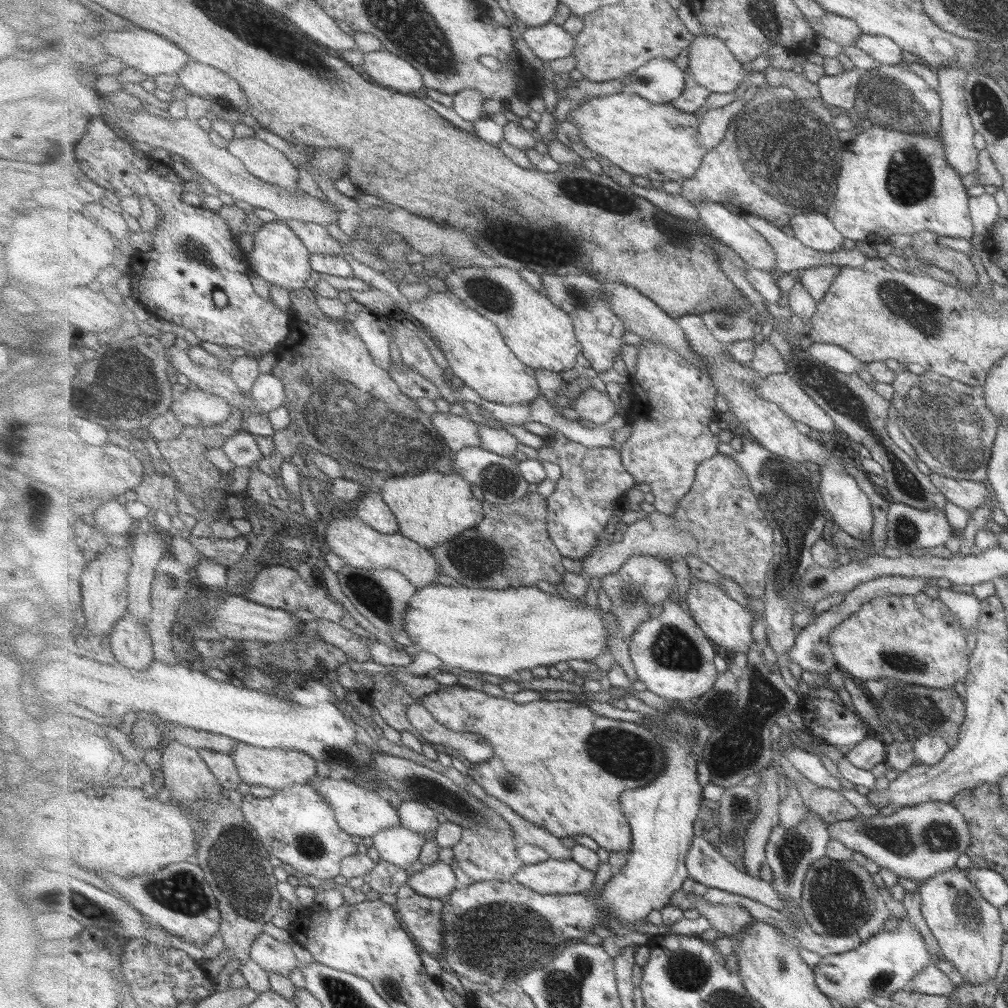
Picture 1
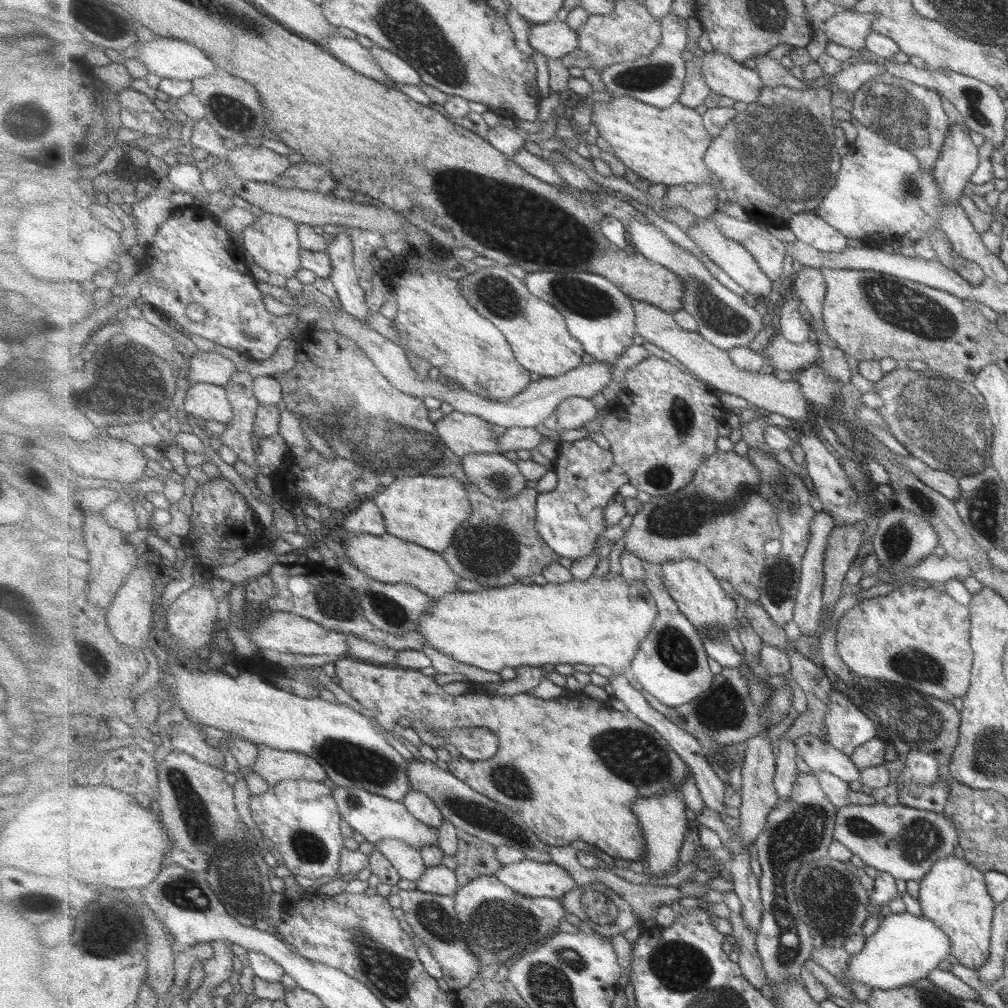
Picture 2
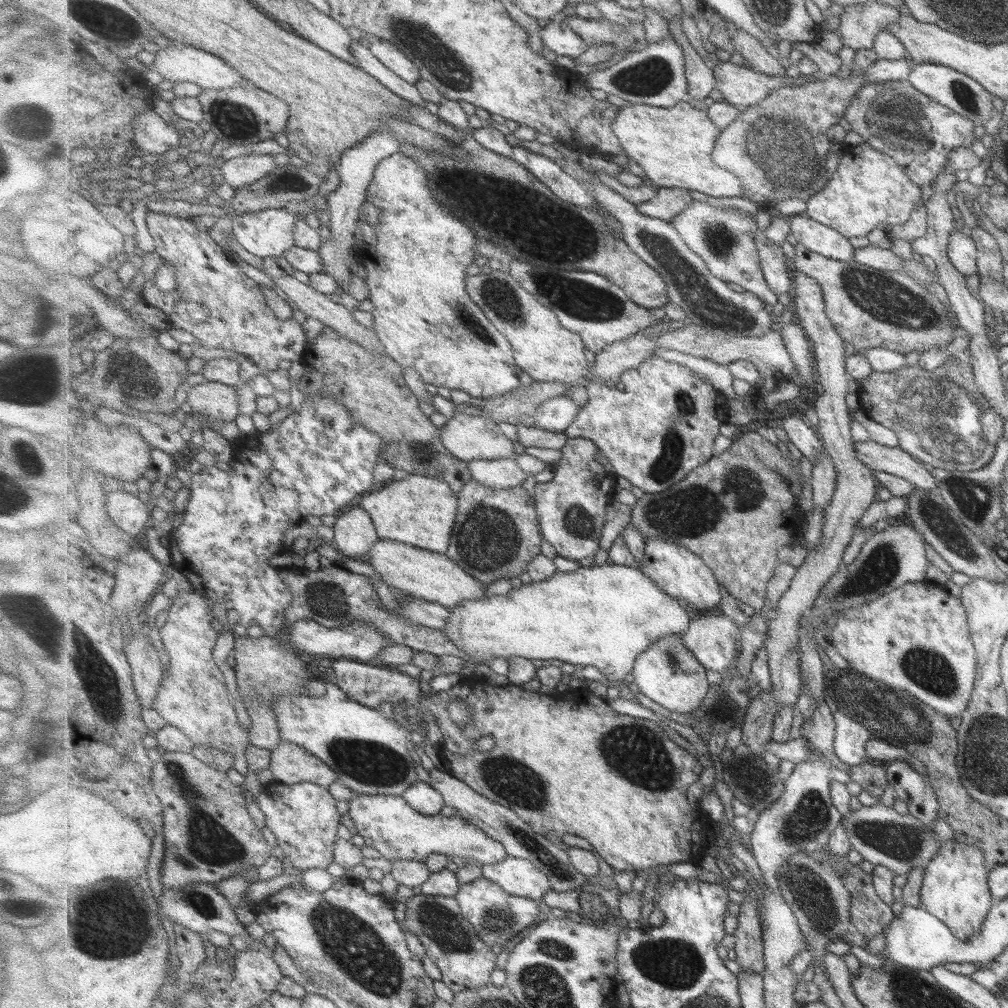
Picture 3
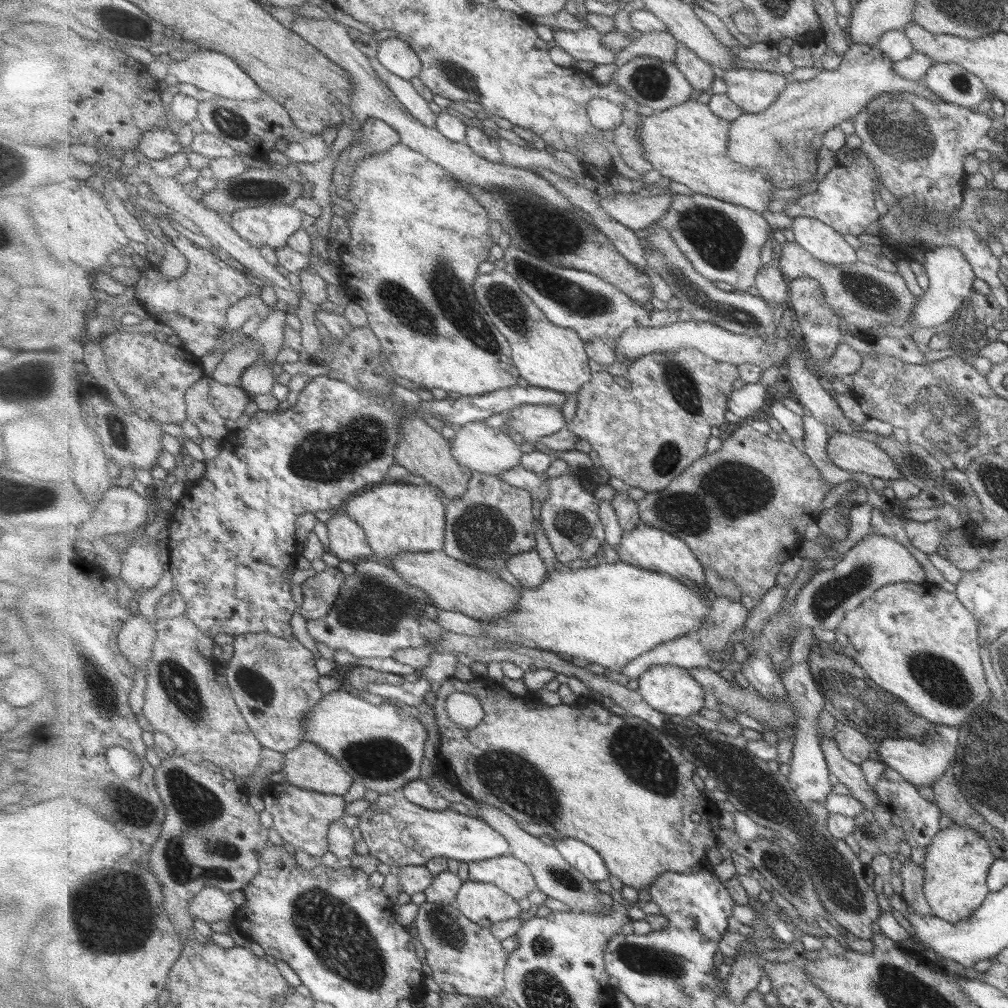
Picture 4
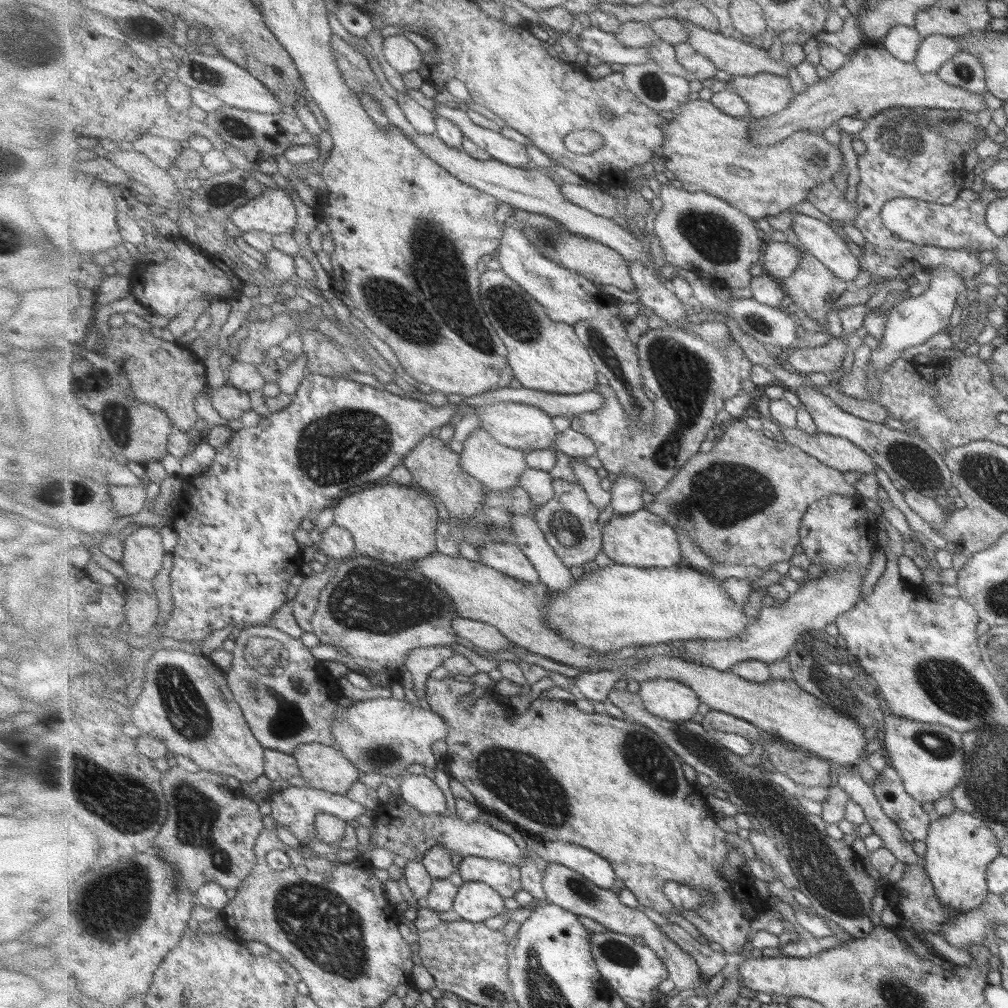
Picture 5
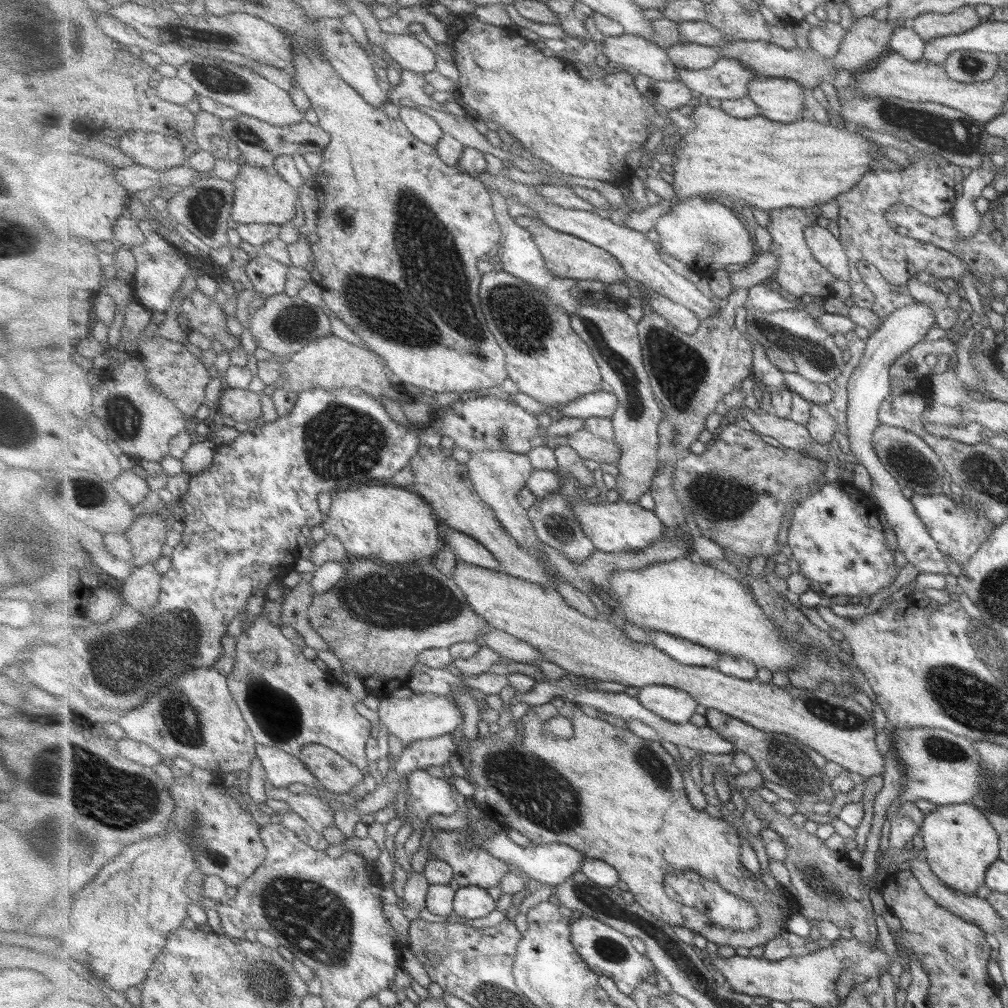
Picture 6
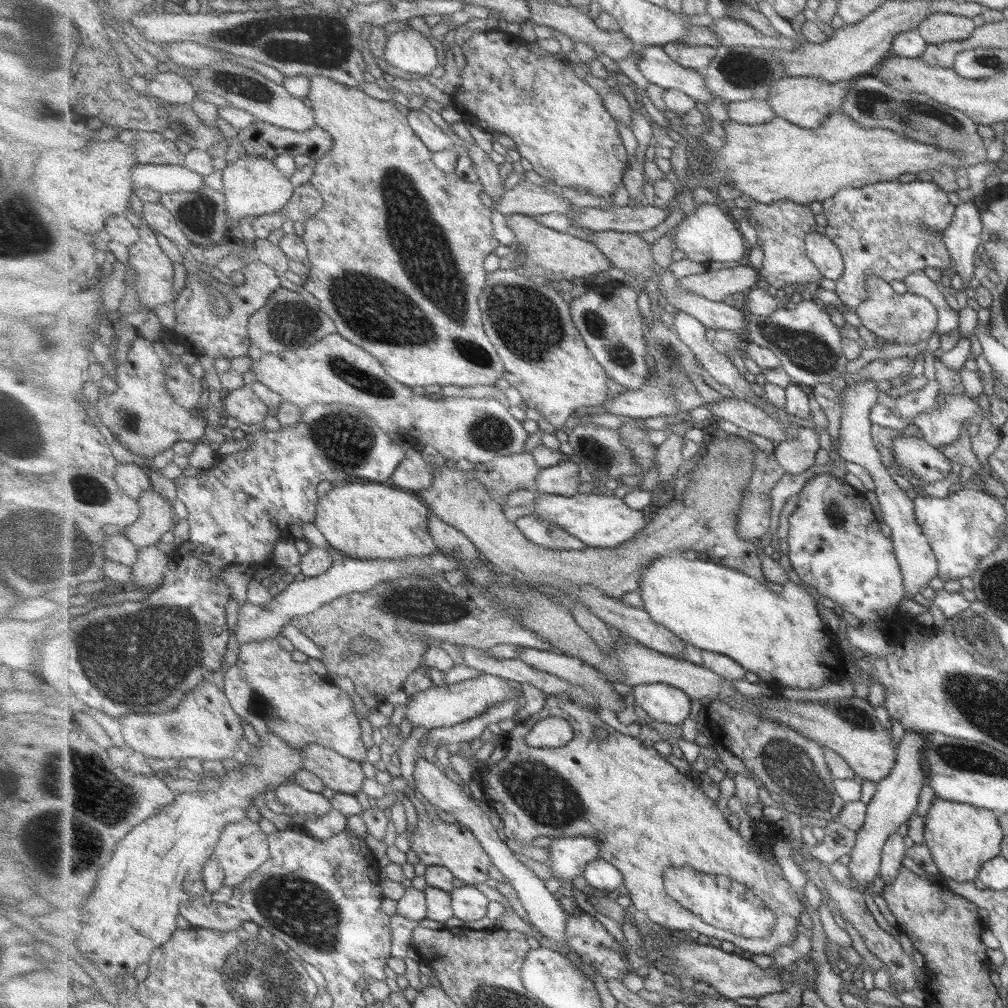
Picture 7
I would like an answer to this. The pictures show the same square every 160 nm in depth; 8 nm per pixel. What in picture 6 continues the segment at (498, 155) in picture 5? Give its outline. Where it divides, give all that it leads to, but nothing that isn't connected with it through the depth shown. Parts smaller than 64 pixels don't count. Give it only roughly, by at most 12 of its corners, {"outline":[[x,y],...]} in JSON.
{"outline":[[403,71],[388,92],[391,100],[407,98],[420,108],[443,110],[425,92],[422,75]]}

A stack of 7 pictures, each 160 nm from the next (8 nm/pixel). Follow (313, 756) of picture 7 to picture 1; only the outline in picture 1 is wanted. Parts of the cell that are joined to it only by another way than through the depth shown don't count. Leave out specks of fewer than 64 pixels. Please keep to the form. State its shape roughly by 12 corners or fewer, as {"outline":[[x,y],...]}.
{"outline":[[237,743],[230,756],[243,783],[274,792],[308,784],[305,752]]}

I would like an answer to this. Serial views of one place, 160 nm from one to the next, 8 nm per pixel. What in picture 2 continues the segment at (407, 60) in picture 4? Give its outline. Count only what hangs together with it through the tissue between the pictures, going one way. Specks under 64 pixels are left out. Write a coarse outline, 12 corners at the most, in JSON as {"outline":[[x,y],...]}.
{"outline":[[370,48],[383,72],[398,85],[422,81],[418,70],[397,53]]}

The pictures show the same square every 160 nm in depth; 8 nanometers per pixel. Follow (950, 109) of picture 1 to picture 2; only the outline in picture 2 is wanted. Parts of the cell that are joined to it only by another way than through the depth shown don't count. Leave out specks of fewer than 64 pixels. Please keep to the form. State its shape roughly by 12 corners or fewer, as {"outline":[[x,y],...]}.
{"outline":[[951,122],[932,170],[946,205],[959,203],[978,152]]}

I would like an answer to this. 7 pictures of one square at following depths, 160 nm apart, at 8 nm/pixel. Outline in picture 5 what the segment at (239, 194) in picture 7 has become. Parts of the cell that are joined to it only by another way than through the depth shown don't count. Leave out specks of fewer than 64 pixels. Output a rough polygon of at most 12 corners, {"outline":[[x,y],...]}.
{"outline":[[280,187],[235,210],[239,233],[277,236],[298,223],[293,193]]}

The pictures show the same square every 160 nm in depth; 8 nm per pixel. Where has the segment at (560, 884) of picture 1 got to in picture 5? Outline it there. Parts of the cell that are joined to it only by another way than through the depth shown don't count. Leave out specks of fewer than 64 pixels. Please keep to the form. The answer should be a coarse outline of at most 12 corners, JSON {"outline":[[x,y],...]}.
{"outline":[[468,856],[463,881],[489,884],[503,898],[522,891],[519,866]]}

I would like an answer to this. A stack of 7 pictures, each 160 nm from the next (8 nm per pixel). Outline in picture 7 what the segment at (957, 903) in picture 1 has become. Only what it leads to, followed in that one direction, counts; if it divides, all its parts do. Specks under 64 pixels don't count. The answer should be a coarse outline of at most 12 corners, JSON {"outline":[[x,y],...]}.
{"outline":[[937,798],[926,845],[946,880],[973,883],[1001,850],[999,818]]}

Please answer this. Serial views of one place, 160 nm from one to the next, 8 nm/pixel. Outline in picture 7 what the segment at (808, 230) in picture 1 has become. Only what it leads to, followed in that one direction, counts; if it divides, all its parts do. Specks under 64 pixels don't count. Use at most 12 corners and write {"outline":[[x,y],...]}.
{"outline":[[826,234],[806,238],[807,256],[824,278],[846,271],[842,249]]}

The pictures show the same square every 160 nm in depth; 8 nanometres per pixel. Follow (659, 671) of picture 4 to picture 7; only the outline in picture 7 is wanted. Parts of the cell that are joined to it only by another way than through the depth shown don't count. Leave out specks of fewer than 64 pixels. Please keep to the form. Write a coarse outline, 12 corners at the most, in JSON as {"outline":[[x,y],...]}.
{"outline":[[670,684],[633,688],[646,717],[680,726],[693,699]]}

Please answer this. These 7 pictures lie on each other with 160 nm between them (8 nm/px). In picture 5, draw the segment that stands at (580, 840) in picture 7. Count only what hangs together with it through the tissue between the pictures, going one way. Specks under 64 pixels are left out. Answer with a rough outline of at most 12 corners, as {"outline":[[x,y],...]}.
{"outline":[[387,777],[370,838],[422,862],[438,844],[463,859],[517,865],[510,833],[459,814],[421,816]]}

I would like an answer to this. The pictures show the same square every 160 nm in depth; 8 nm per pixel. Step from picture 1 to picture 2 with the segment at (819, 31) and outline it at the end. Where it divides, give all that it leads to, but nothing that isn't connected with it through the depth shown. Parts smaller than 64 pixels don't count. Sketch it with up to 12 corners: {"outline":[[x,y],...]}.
{"outline":[[838,11],[825,33],[853,52],[873,32],[870,12]]}

